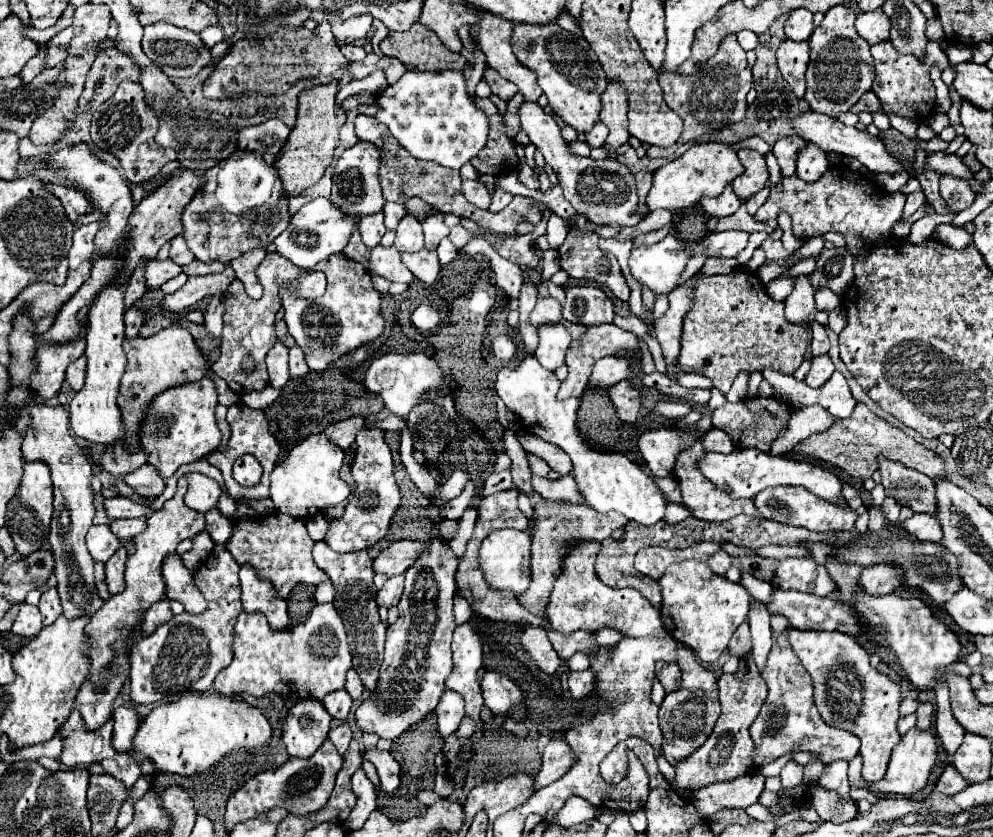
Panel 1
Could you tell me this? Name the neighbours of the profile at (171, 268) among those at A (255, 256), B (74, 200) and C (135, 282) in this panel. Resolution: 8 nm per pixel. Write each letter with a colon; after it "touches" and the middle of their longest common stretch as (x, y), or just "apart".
A: apart
B: apart
C: touches (144, 274)

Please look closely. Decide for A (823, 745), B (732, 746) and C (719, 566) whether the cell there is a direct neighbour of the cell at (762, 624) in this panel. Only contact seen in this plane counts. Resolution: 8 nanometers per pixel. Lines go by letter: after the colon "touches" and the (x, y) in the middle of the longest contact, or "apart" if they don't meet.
A: touches (767, 656)
B: touches (755, 662)
C: apart

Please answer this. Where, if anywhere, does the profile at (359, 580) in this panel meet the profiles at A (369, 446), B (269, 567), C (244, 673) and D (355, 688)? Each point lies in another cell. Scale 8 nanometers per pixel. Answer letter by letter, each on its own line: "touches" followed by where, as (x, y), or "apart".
A: touches (343, 552)
B: touches (316, 563)
C: touches (345, 631)
D: touches (358, 675)

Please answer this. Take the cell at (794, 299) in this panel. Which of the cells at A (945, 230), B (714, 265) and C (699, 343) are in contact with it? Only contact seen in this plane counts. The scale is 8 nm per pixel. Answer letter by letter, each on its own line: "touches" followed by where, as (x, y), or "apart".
A: apart
B: apart
C: touches (788, 319)

